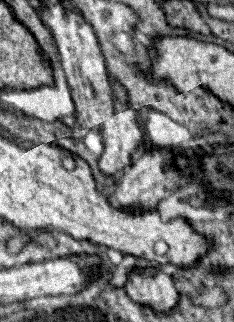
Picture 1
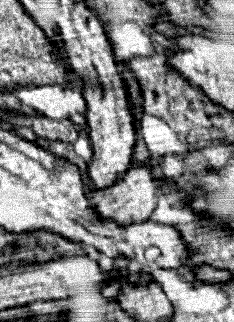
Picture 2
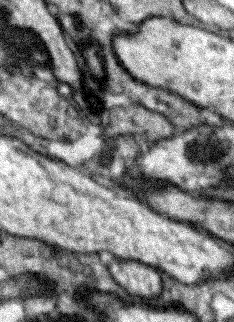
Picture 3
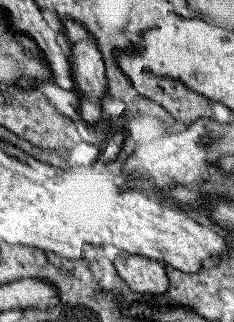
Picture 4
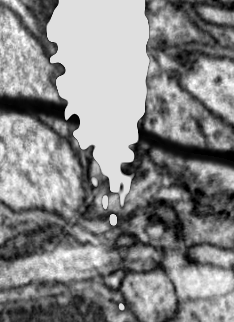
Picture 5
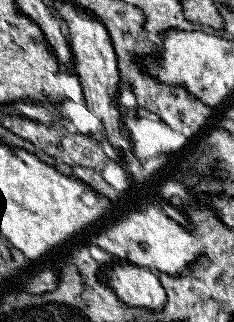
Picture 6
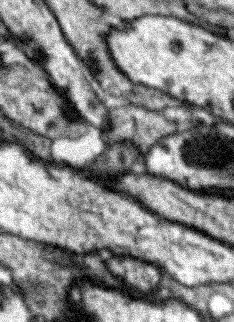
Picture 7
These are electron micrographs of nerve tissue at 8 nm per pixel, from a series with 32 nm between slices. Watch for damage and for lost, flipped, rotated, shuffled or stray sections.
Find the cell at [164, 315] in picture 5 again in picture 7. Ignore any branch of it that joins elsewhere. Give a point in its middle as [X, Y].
[143, 276]

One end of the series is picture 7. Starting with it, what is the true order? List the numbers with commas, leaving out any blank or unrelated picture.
7, 3, 4, 6, 1, 2, 5

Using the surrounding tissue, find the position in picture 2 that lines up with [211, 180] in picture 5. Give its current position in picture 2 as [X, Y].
[207, 201]

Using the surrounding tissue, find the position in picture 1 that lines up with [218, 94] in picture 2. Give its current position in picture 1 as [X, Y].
[226, 89]

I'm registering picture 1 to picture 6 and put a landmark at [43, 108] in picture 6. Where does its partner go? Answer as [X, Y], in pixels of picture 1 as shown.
[18, 93]

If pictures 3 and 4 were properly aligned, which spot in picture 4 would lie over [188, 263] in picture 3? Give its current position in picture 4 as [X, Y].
[192, 255]

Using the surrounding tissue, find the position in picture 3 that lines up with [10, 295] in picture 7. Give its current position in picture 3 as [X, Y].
[10, 295]

